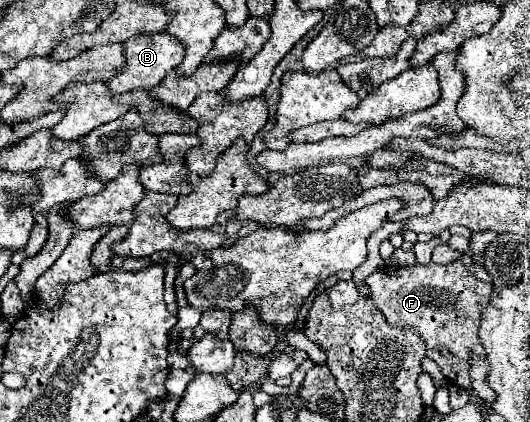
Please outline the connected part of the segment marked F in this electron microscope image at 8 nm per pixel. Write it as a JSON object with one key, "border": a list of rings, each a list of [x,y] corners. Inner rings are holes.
{"border":[[[460,261],[438,265],[412,265],[412,267],[382,267],[366,277],[366,285],[372,289],[372,301],[376,309],[384,313],[392,327],[410,327],[420,333],[426,343],[426,357],[436,361],[444,377],[464,389],[470,389],[472,381],[468,377],[470,357],[484,355],[480,345],[480,317],[490,305],[492,283],[476,279],[466,265]],[[432,289],[432,291],[430,291]],[[454,323],[454,325],[442,325]],[[438,347],[446,347],[452,357],[444,357]]]}

